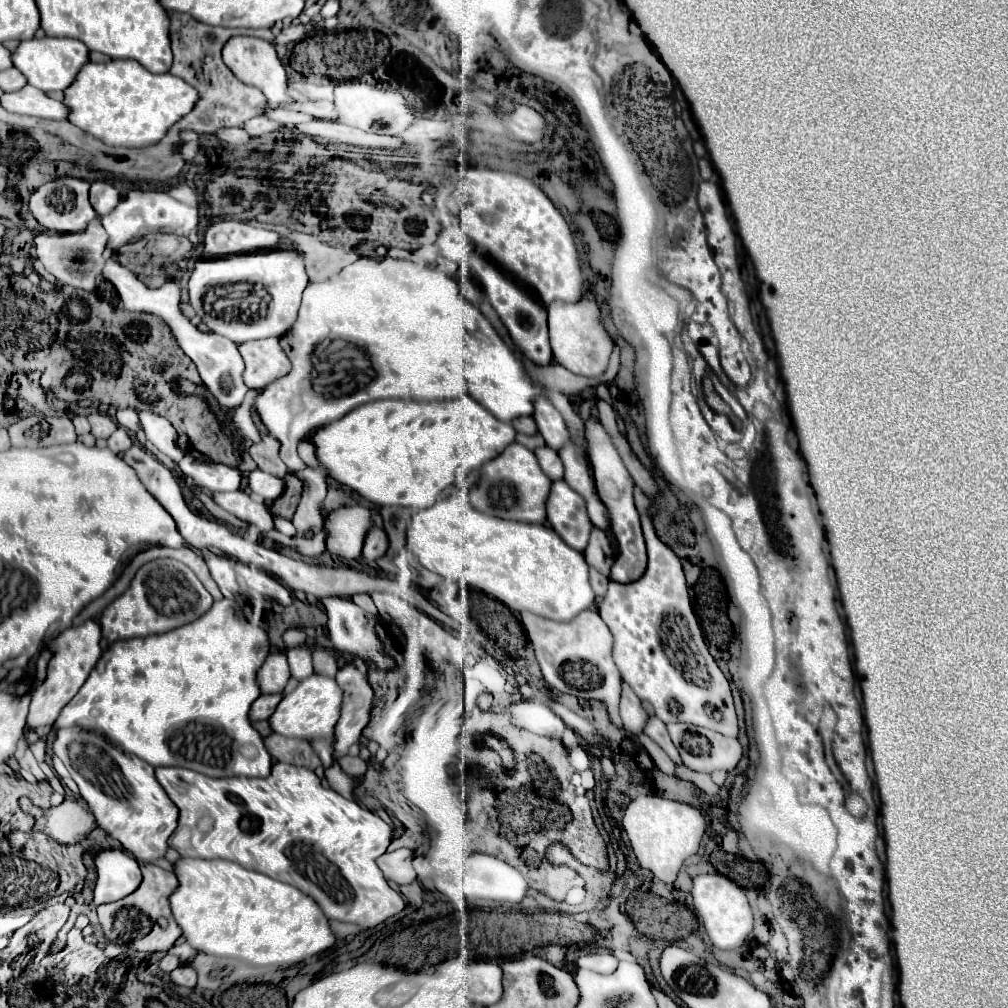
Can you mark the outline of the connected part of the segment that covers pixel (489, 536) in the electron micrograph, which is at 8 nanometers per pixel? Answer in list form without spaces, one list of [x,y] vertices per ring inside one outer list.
[[[463,489],[453,491],[449,497],[437,501],[433,507],[421,509],[411,517],[407,547],[429,571],[439,573],[445,579],[477,587],[507,605],[513,613],[531,611],[545,619],[571,621],[581,611],[595,609],[595,591],[589,583],[589,565],[585,563],[583,553],[565,545],[563,539],[547,525],[517,523],[491,515],[481,515],[477,509],[471,507],[467,491]]]

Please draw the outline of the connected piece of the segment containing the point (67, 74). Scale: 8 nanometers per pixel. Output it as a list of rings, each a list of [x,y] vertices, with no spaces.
[[[39,28],[36,38],[29,41],[21,41],[17,51],[13,53],[13,65],[27,77],[29,85],[41,89],[41,91],[65,91],[77,73],[83,69],[83,65],[89,63],[89,47],[81,43],[79,39],[57,39],[57,37],[44,37],[46,33]]]

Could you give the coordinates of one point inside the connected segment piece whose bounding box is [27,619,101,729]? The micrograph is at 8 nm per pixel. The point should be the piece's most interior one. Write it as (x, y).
(63, 666)

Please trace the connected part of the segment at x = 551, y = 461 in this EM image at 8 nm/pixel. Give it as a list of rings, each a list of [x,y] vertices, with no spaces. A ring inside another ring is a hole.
[[[541,447],[541,449],[535,449],[535,455],[541,463],[541,469],[551,479],[563,479],[563,463],[561,463],[557,451],[553,451],[551,447]]]

